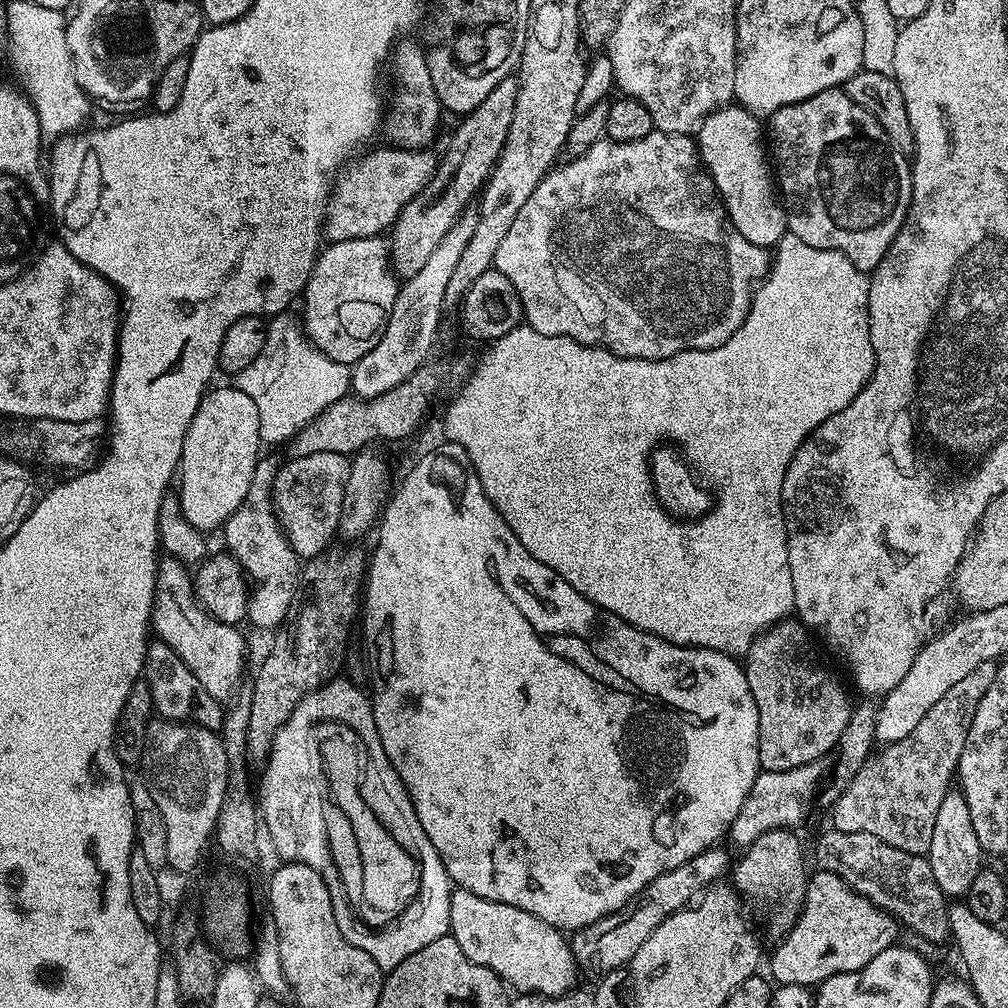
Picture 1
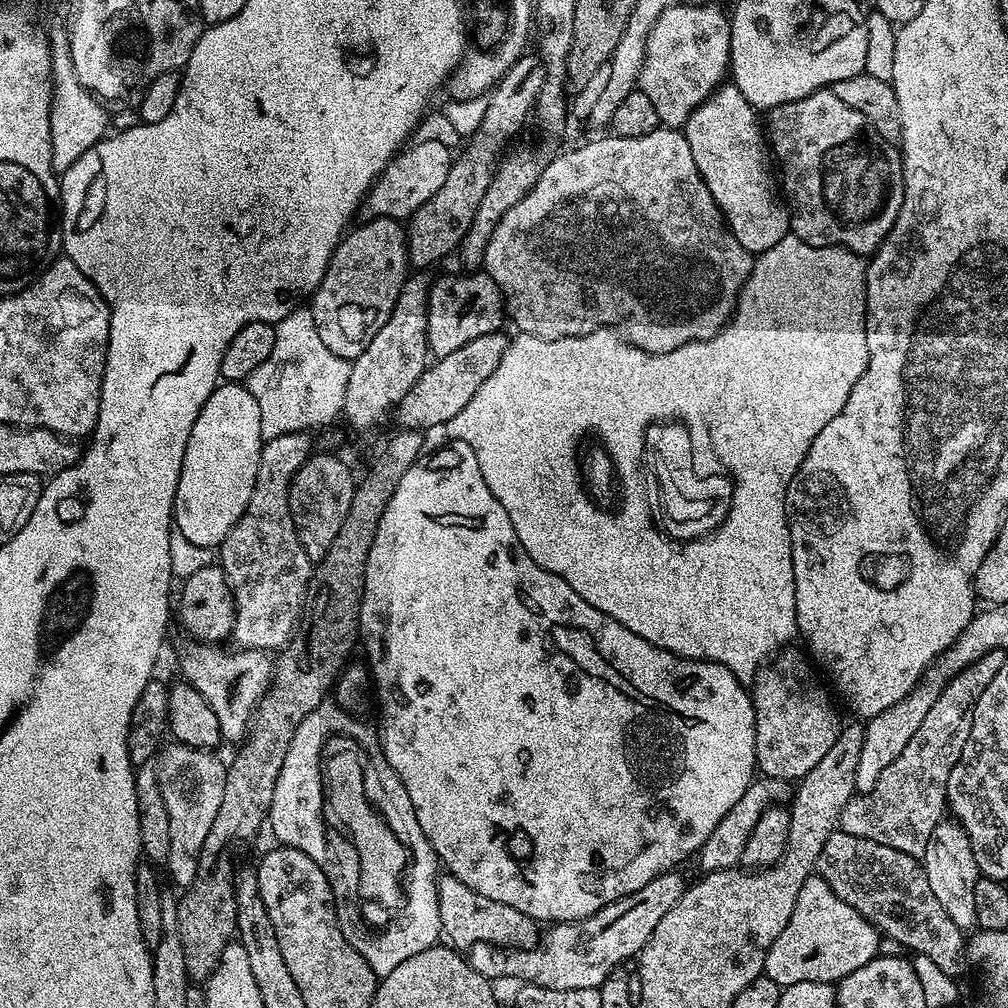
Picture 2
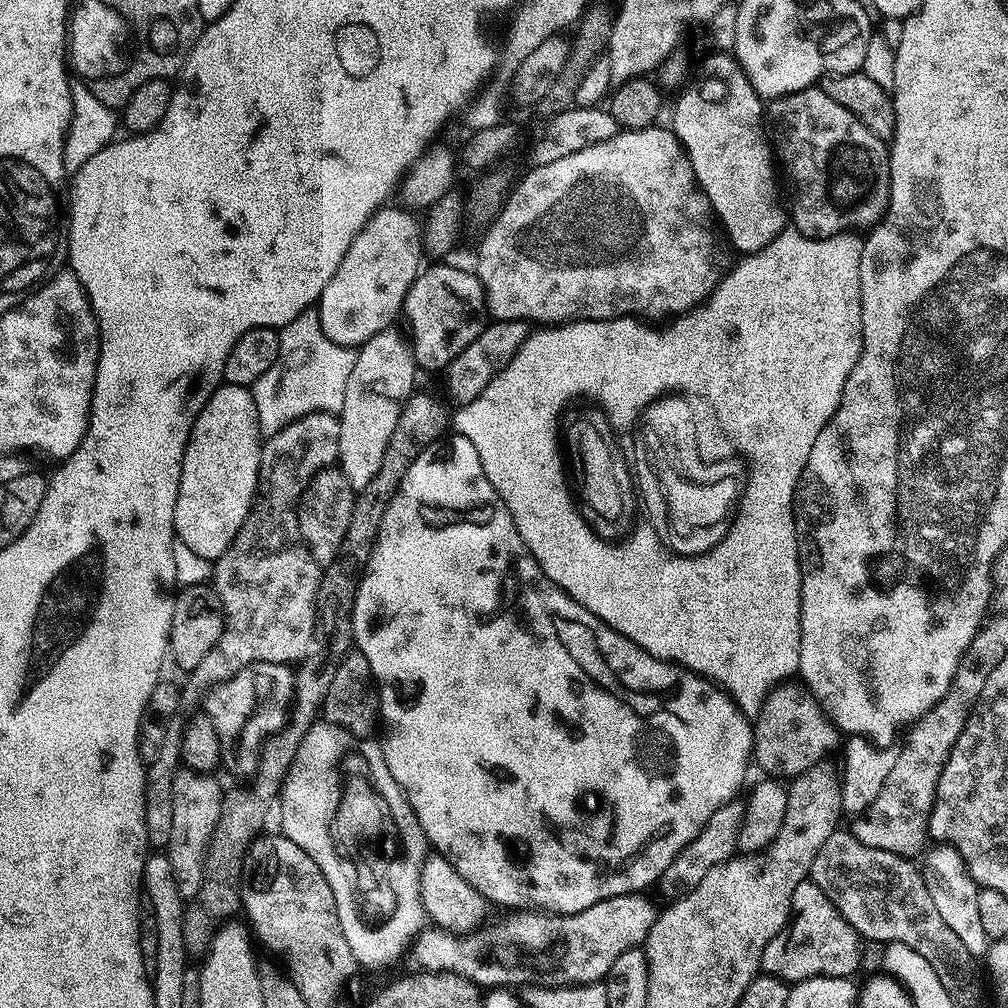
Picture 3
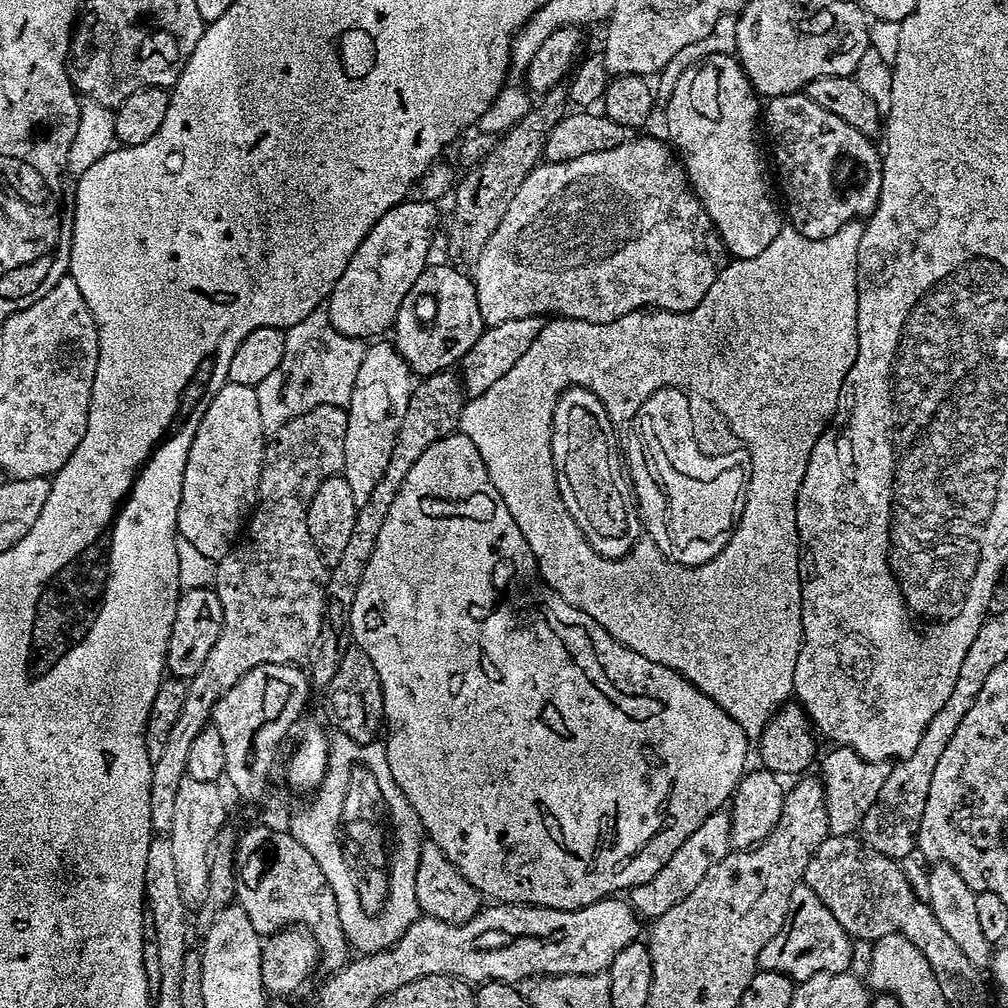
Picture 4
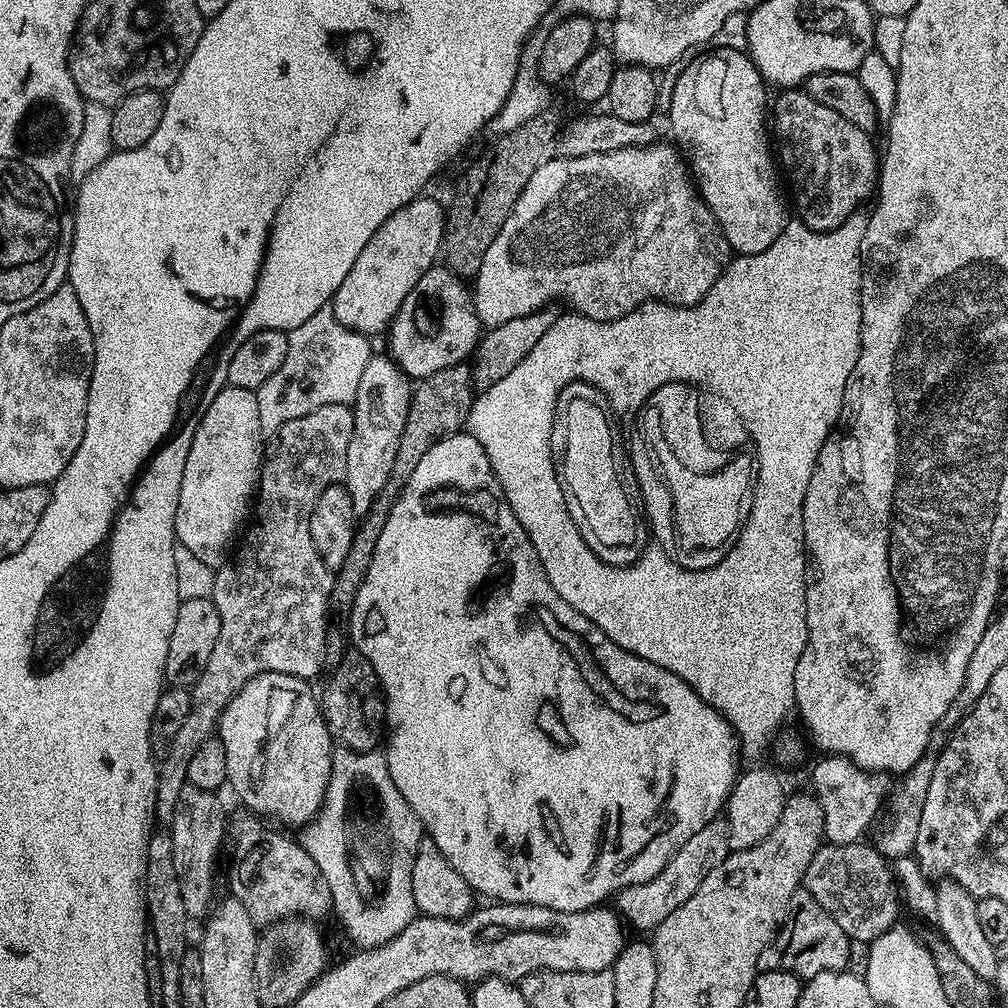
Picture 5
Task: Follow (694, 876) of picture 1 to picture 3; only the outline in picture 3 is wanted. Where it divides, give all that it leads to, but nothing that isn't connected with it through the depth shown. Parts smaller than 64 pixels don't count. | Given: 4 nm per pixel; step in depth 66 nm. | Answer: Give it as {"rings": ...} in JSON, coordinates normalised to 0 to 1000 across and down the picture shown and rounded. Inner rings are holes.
{"rings":[[[626,885],[620,889],[606,889],[589,899],[564,909],[545,907],[535,903],[512,903],[494,917],[483,916],[471,925],[449,927],[432,919],[424,920],[411,934],[411,945],[418,961],[428,964],[450,964],[469,972],[480,982],[492,982],[497,978],[520,978],[542,976],[559,978],[561,976],[590,976],[598,973],[605,958],[621,942],[633,940],[645,927],[653,908],[642,888]]]}

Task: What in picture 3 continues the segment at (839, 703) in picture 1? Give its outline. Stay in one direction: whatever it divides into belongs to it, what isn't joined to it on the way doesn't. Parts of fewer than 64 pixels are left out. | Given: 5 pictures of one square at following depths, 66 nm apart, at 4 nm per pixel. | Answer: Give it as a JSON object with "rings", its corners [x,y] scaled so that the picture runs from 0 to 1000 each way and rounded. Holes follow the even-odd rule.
{"rings":[[[777,677],[763,687],[746,718],[746,754],[762,772],[789,772],[814,757],[829,738],[831,723],[797,678]]]}

